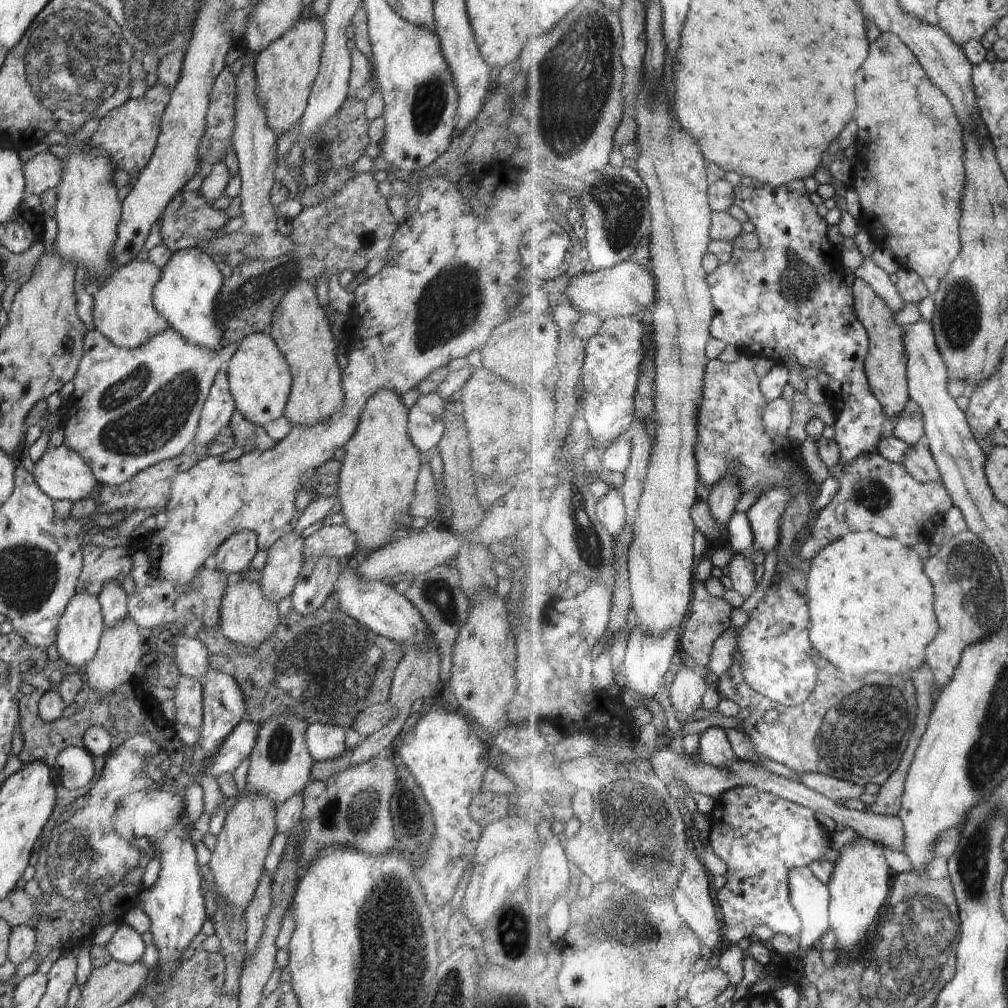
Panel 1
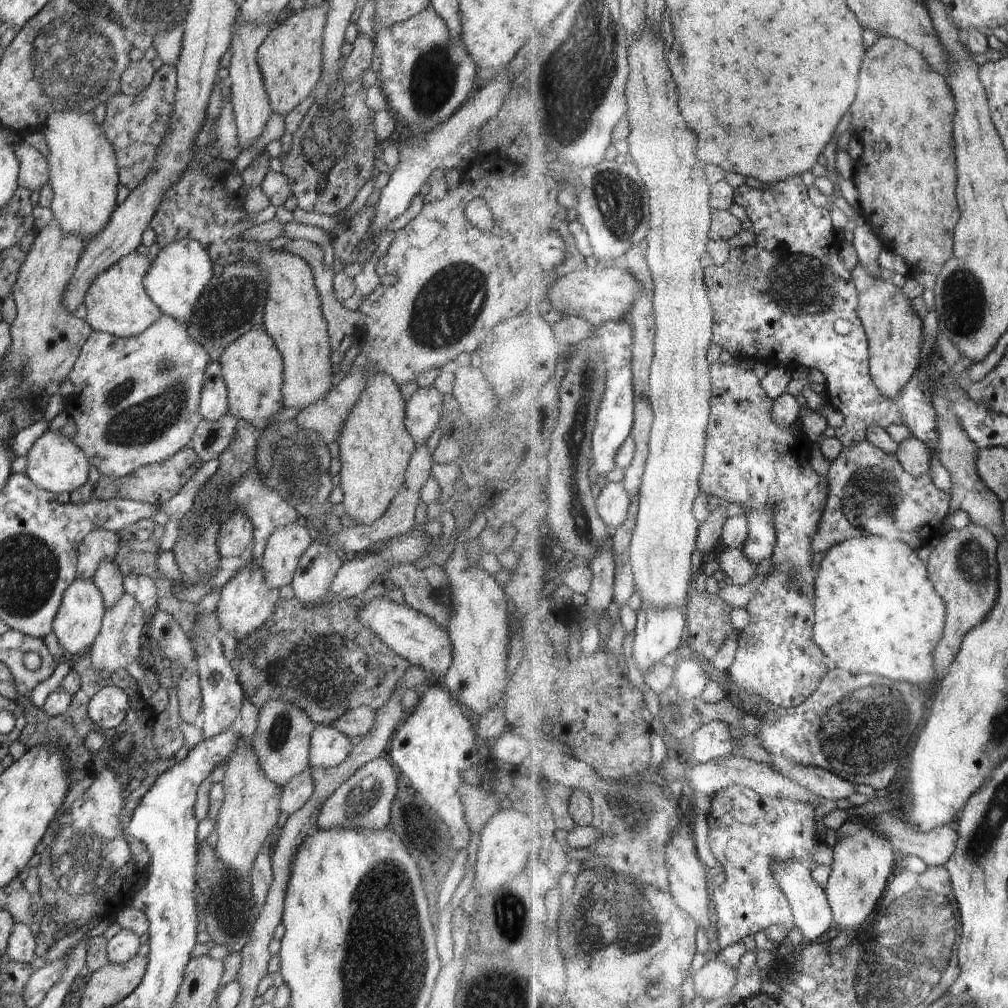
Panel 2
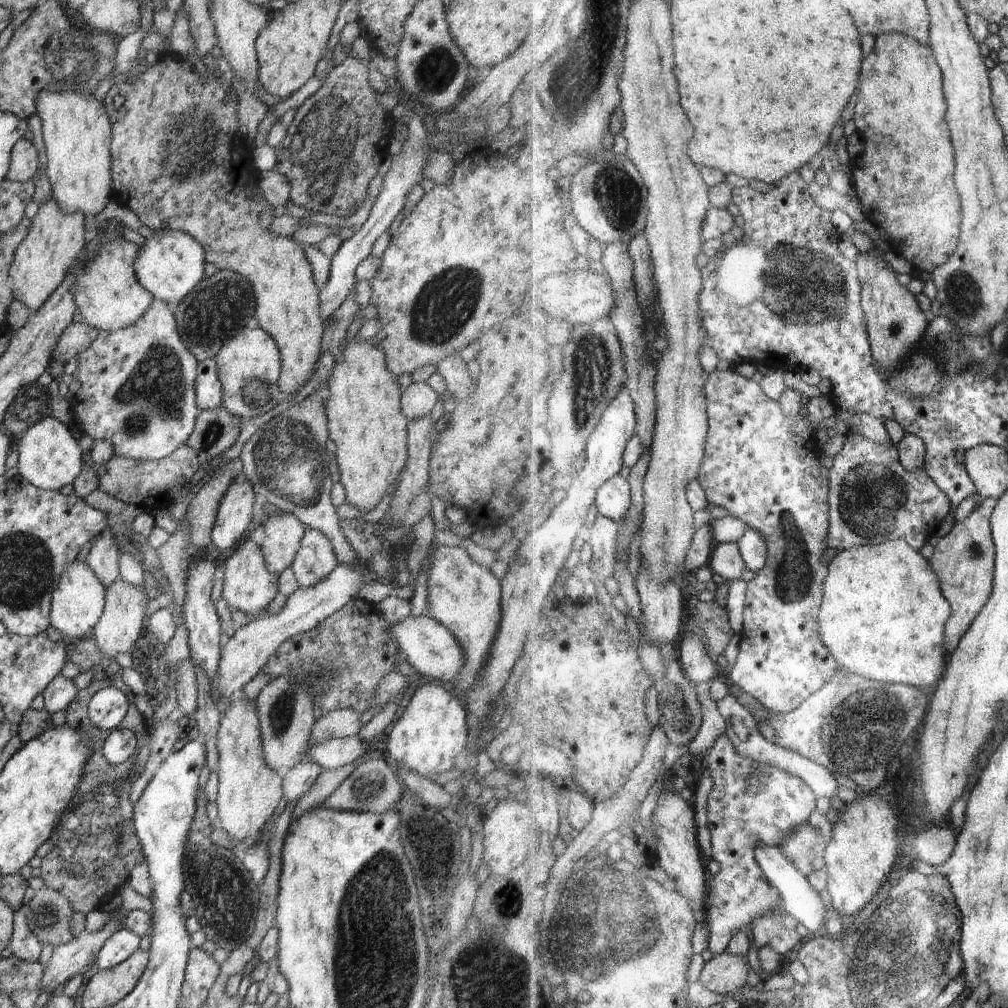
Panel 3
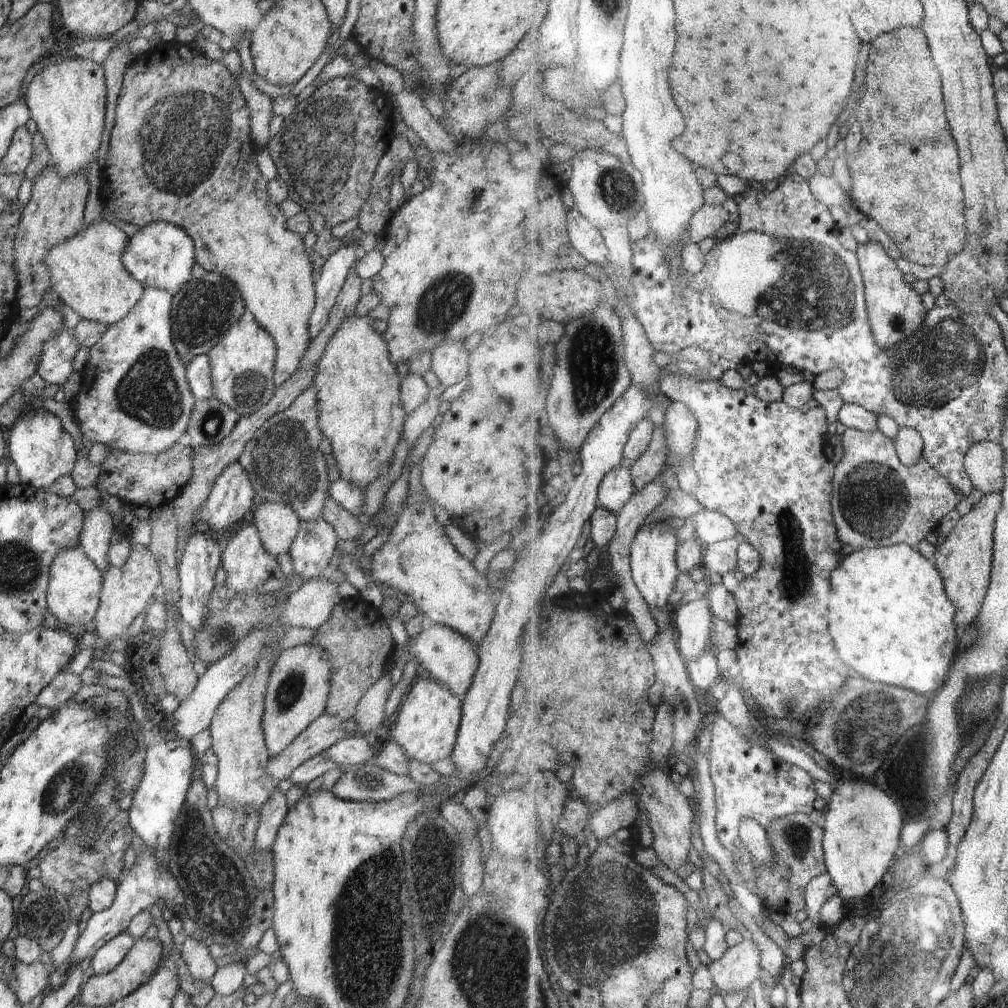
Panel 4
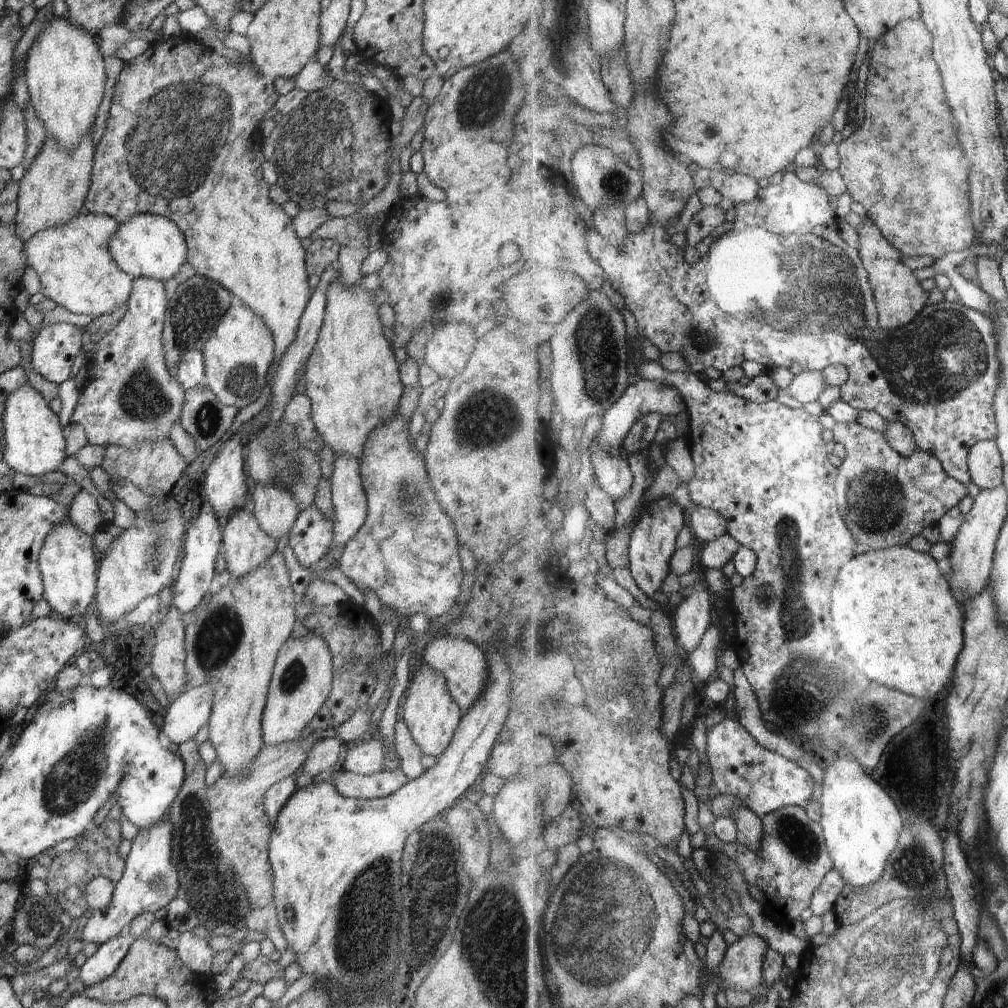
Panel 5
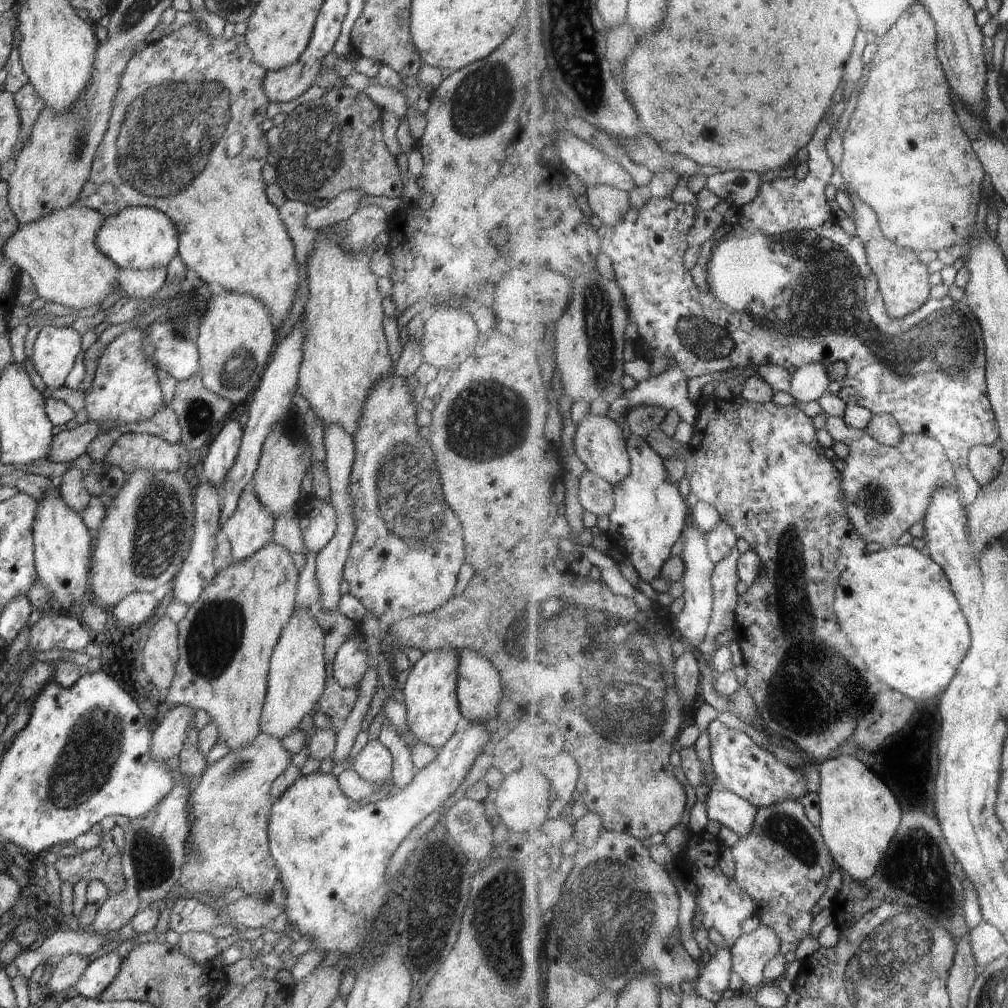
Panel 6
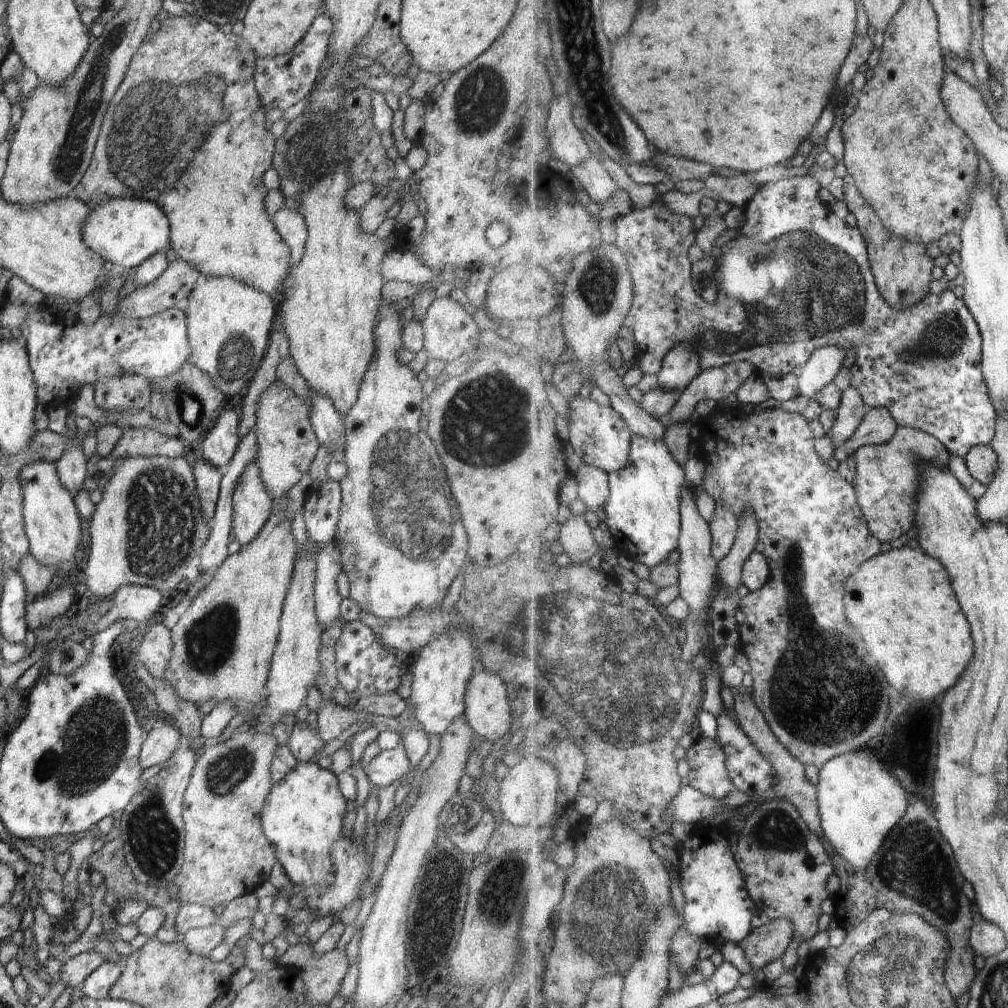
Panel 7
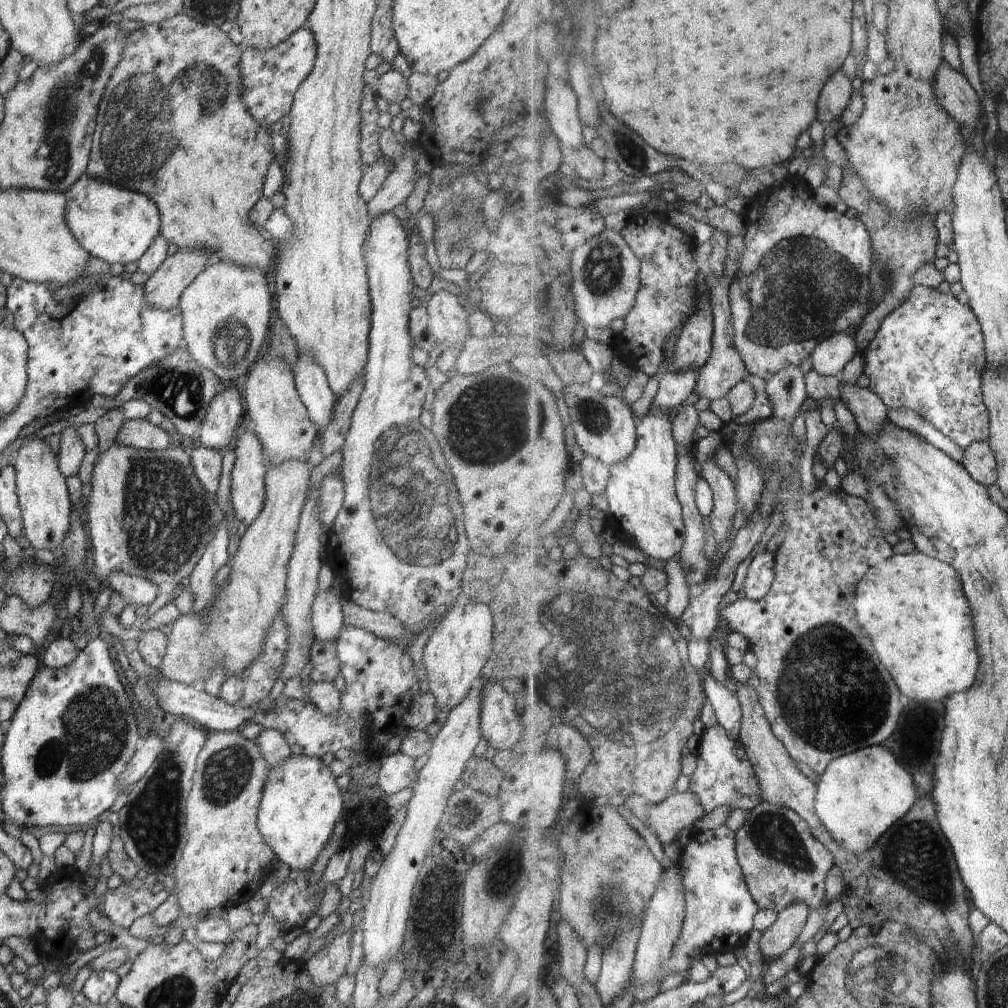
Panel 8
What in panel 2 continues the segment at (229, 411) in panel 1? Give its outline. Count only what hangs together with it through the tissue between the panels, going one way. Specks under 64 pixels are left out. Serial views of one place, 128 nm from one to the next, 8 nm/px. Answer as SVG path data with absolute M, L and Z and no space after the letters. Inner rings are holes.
M212 361L205 368L199 411L203 419L215 421L228 413L227 388L220 363Z

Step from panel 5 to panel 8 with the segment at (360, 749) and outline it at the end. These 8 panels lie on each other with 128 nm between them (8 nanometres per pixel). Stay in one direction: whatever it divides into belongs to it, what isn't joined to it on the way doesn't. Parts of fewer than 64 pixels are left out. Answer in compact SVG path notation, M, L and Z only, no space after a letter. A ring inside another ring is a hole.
M397 751L382 756L382 768L378 774L378 785L385 795L396 794L404 788L413 788L416 774L415 760Z

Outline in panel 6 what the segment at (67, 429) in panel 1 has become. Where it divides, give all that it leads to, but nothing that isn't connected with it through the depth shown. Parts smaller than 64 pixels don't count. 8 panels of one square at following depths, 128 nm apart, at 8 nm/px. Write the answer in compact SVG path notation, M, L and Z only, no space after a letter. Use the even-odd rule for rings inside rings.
M152 267L131 271L118 269L117 279L123 293L137 299L151 299L166 280L166 267ZM149 311L130 322L129 329L107 345L99 360L91 387L85 391L85 409L88 421L96 421L103 426L100 433L108 433L115 441L122 433L113 426L116 423L130 424L150 418L163 404L163 392L159 383L158 370L143 351L144 330L133 327Z

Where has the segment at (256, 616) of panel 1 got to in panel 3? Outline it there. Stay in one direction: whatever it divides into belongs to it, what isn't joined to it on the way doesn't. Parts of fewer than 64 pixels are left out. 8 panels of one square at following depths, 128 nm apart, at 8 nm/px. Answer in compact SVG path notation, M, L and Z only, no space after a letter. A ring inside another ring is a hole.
M250 538L240 544L234 552L230 558L221 563L221 566L225 567L222 598L224 598L229 607L234 608L236 611L243 612L246 615L257 616L260 612L265 611L265 608L279 594L279 576L274 572L268 572L261 548Z

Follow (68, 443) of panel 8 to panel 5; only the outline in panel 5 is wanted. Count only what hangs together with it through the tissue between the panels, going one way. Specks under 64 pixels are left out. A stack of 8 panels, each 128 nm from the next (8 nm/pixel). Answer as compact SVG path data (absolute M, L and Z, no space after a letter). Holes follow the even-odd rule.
M83 489L80 494L76 494L76 498L68 507L68 516L70 516L70 522L86 536L90 536L92 542L94 542L94 534L104 524L97 500Z

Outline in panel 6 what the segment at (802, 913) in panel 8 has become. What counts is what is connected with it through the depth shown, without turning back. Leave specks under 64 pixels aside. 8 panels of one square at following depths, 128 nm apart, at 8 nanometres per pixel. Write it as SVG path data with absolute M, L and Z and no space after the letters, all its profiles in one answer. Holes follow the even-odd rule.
M766 924L755 931L746 933L731 948L733 952L733 972L745 980L747 986L762 986L767 982L766 967L783 949L781 934Z

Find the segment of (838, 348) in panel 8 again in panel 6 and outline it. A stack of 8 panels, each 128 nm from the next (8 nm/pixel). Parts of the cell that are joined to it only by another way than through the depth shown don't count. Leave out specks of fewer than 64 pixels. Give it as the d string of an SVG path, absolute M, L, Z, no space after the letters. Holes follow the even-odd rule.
M814 361L793 374L789 392L800 402L819 401L830 390L832 370L824 361Z

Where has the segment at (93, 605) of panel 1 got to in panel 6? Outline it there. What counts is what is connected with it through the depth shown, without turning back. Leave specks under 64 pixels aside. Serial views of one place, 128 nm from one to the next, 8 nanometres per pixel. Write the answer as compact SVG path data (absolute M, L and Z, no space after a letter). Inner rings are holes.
M44 492L44 496L37 502L38 510L32 524L36 573L40 582L50 592L50 596L60 604L62 610L68 611L72 604L80 604L91 597L86 591L90 593L88 583L90 564L93 563L94 537L79 514L68 508L56 492Z

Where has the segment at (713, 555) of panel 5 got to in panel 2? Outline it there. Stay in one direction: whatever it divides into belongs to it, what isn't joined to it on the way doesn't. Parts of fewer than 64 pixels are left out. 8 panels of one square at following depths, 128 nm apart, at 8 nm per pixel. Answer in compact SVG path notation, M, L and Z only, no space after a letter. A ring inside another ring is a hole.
M728 548L719 559L720 568L731 577L736 585L748 584L748 580L752 580L756 572L761 570L761 567L742 549Z

